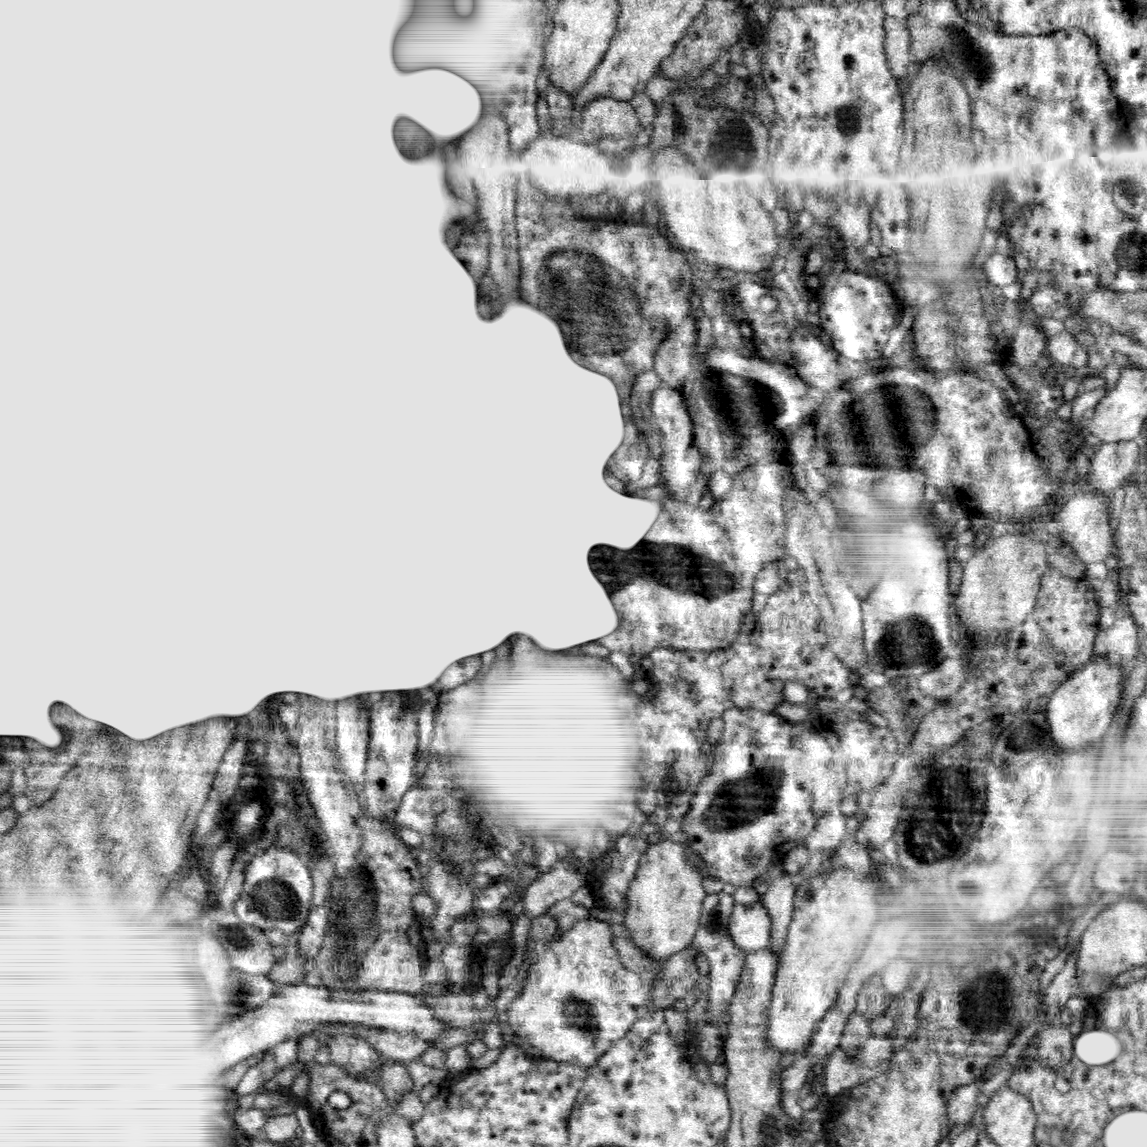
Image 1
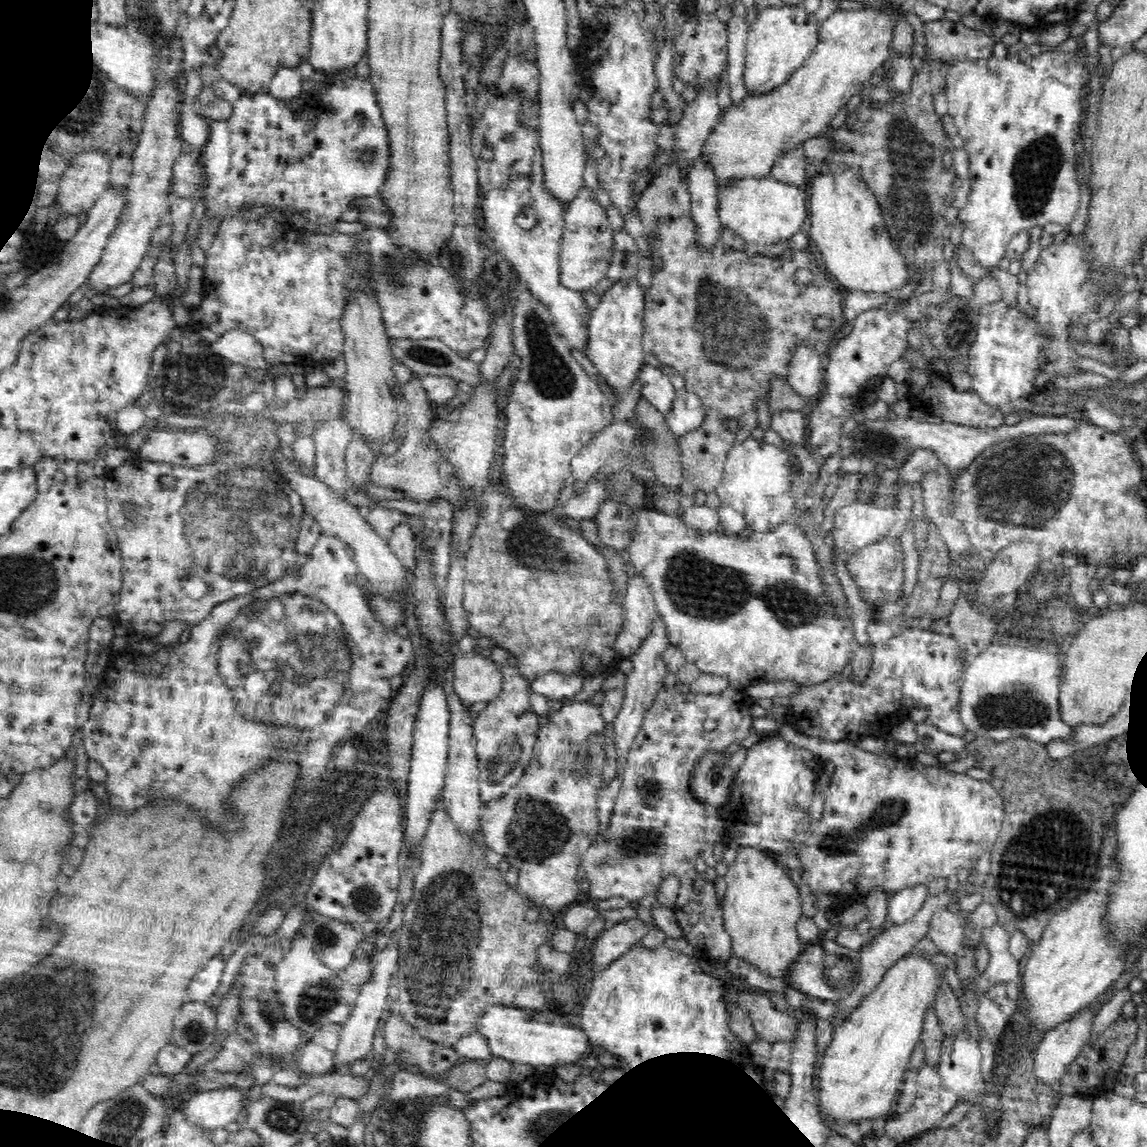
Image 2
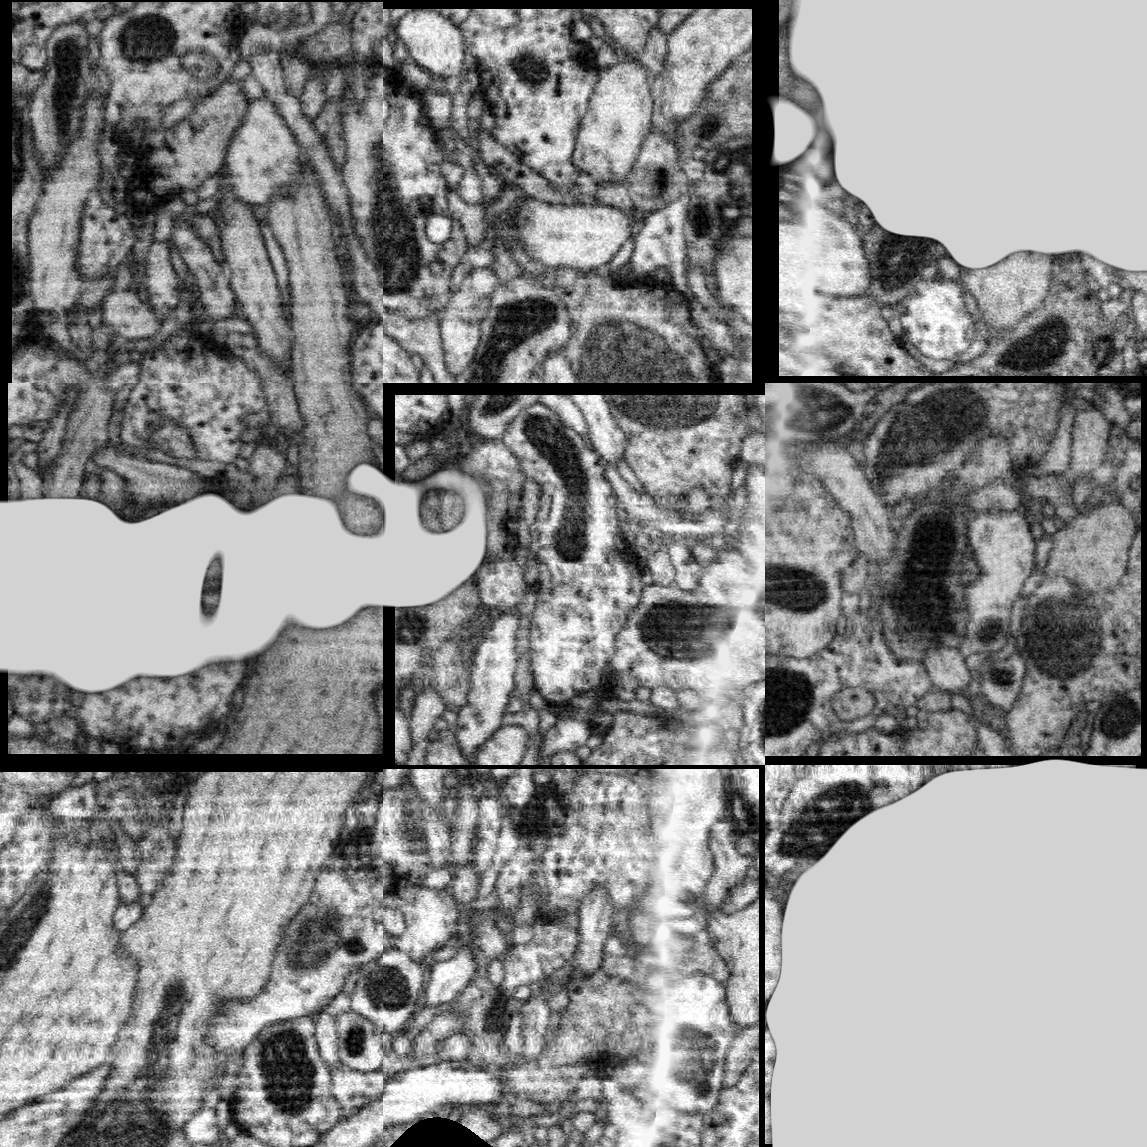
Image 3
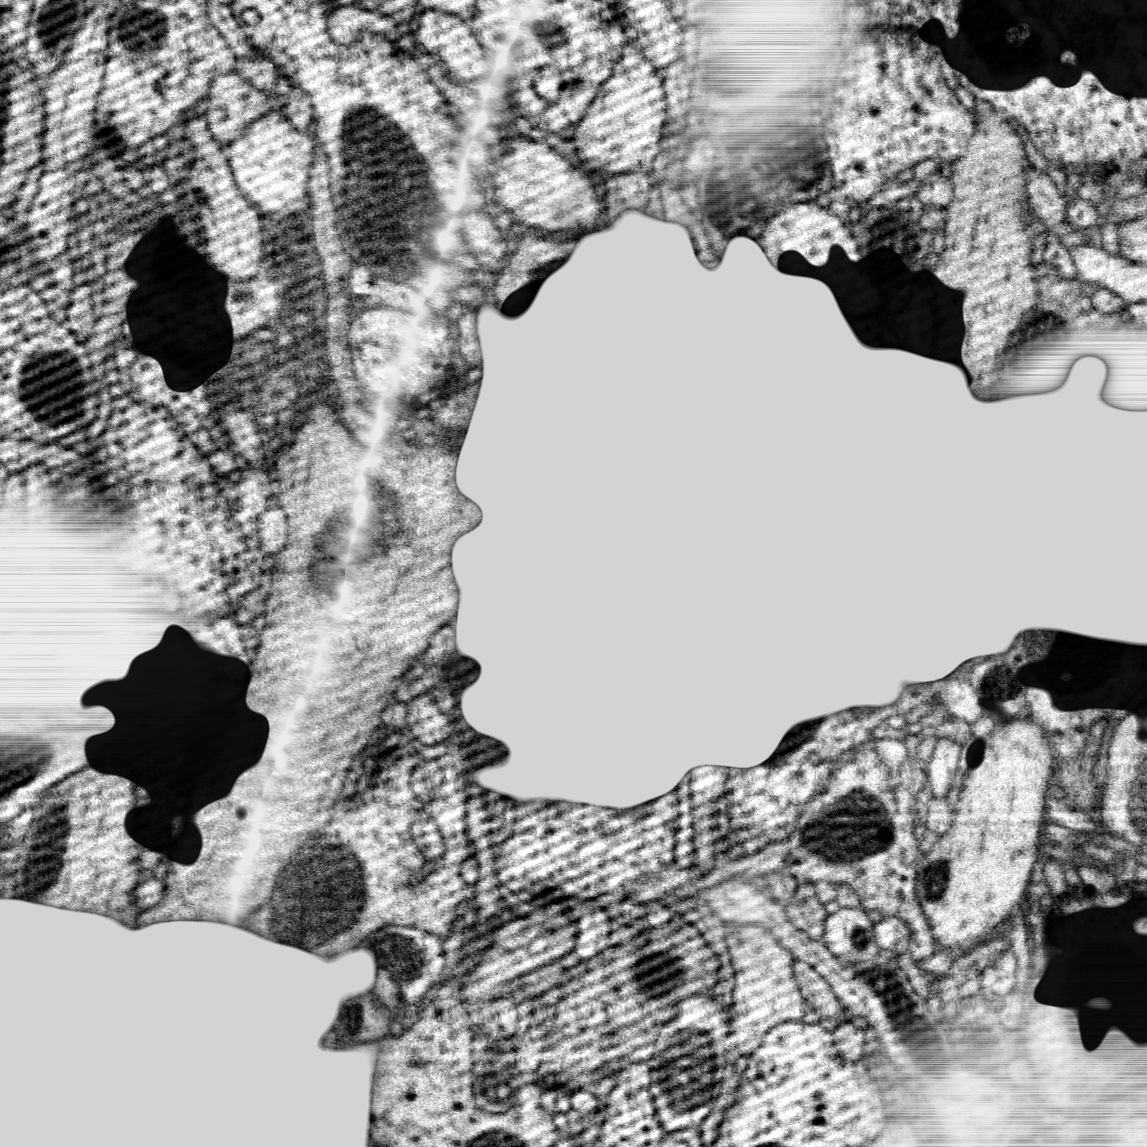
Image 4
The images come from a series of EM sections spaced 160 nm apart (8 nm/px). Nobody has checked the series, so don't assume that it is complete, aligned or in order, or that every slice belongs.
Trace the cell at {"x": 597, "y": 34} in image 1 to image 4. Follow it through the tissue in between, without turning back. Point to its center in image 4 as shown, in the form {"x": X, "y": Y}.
{"x": 622, "y": 131}

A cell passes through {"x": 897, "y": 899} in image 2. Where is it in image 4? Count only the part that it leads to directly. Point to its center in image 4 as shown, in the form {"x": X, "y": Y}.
{"x": 942, "y": 771}

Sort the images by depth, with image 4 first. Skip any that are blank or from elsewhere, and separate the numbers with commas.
4, 3, 1, 2

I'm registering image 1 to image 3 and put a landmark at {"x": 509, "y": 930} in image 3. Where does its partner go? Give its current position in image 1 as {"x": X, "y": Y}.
{"x": 409, "y": 853}

